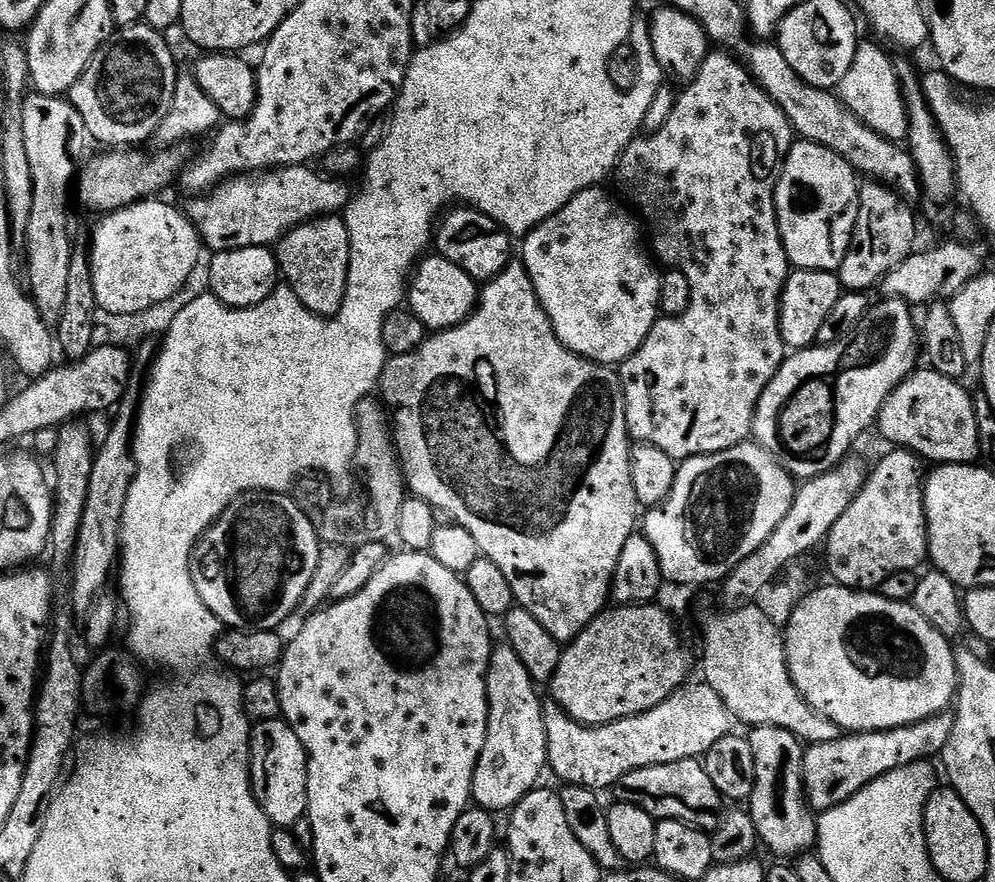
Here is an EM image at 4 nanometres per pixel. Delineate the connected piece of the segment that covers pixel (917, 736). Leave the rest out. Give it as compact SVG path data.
M945 710L910 726L844 734L839 740L807 745L804 749L804 795L807 807L816 814L825 812L854 798L858 790L874 782L874 778L882 778L882 774L890 770L935 761L935 756L937 759L950 742L955 721L955 715Z

